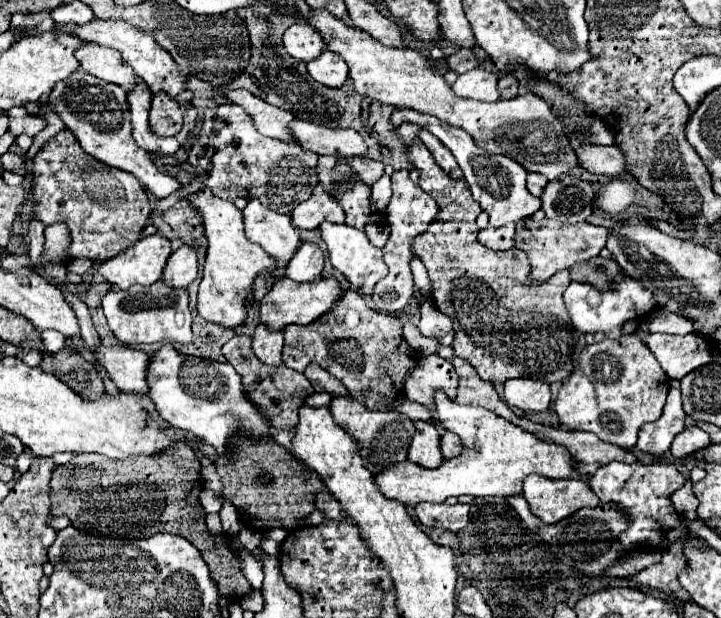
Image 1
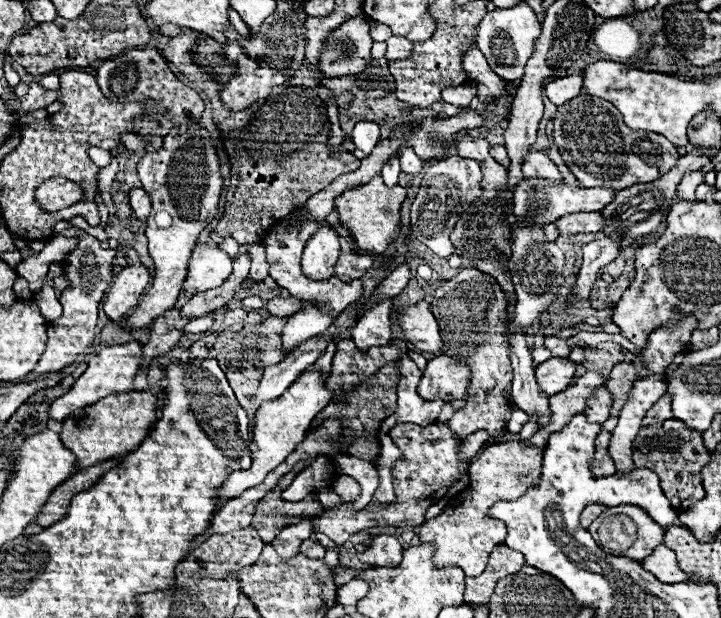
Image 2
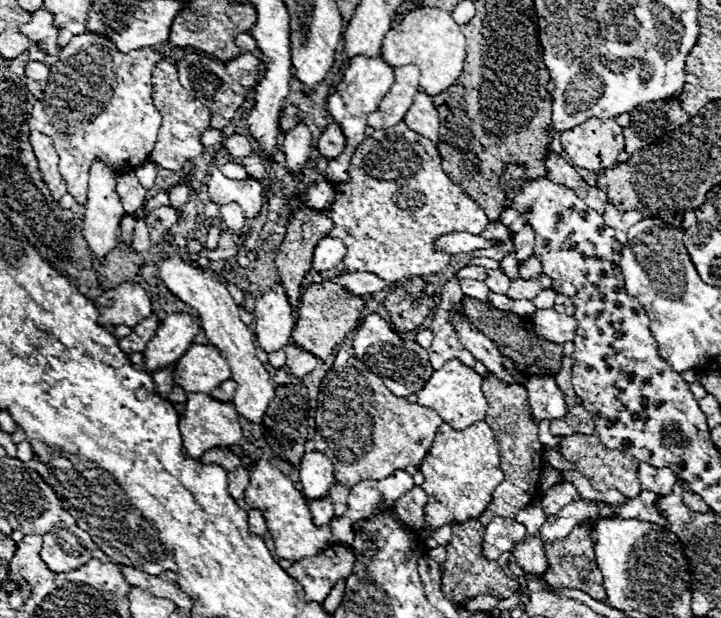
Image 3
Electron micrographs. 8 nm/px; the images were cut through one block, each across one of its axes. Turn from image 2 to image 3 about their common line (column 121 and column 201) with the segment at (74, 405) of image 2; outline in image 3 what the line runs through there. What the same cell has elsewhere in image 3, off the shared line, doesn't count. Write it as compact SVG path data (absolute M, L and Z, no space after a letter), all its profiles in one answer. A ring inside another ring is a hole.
M192 344L190 352L174 366L174 380L186 394L210 394L218 384L230 378L232 372L226 358L210 344Z

